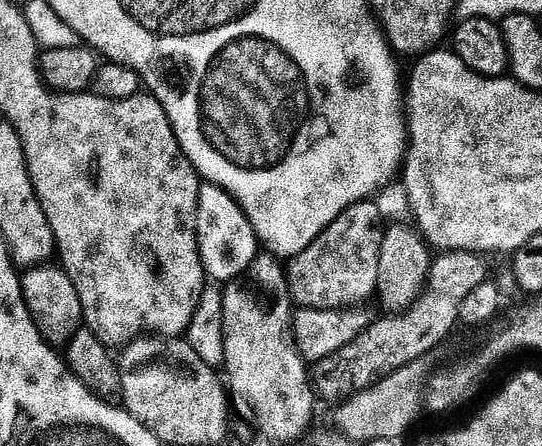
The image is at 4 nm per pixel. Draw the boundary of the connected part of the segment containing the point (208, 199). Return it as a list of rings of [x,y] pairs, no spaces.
[[[205,182],[200,188],[196,236],[200,246],[200,260],[204,262],[207,278],[217,284],[231,283],[256,260],[258,240],[246,213],[227,191],[214,183]]]

